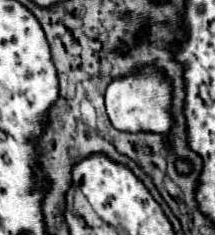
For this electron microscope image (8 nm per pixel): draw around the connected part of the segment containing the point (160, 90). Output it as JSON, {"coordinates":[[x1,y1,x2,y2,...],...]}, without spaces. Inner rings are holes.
{"coordinates":[[148,66,133,76,115,78,109,84,105,92,107,114,113,126,119,130,125,130,125,132,149,130,149,132,167,134,171,128,171,91,170,83,161,76,161,72,153,66]]}

